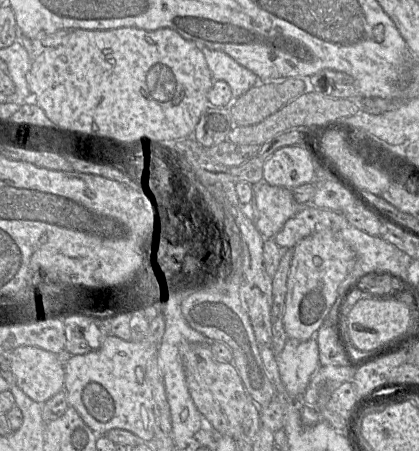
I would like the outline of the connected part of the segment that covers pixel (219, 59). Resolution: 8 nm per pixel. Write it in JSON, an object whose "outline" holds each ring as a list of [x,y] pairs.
{"outline":[[[206,46],[199,47],[214,80],[223,80],[230,86],[233,100],[260,83],[260,79],[255,73],[240,65],[225,52]]]}

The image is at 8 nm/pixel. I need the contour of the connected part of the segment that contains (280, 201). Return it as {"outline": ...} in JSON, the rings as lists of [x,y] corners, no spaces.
{"outline":[[[263,179],[252,185],[253,196],[250,204],[250,217],[264,239],[273,239],[285,222],[299,212],[303,205],[294,199],[291,189],[269,185]]]}

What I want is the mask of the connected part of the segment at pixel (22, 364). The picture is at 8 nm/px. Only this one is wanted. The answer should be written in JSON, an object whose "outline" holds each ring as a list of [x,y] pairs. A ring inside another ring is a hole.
{"outline":[[[36,346],[12,351],[11,371],[16,385],[33,401],[44,404],[64,389],[65,371],[57,354]]]}

